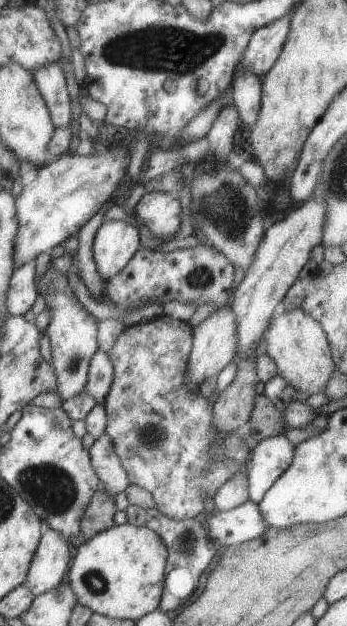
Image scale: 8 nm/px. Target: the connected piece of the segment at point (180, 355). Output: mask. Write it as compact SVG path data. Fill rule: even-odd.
M163 315L143 324L126 327L118 336L118 339L114 342L110 351L106 353L113 367L113 382L111 383L110 391L105 397L105 402L102 405L106 414L105 434L113 443L115 454L118 456L120 465L122 466L124 473L127 475L128 483L146 490L152 496L155 508L158 512L163 516L172 519L194 519L204 514L204 508L202 505L203 498L206 495L213 497L218 491L218 488L226 482L231 475L234 475L239 471L237 469L240 468L240 460L244 462L242 468L246 468L246 464L248 464L250 458L250 450L248 450L248 448L252 448L253 446L253 442L246 434L245 428L239 429L230 435L222 435L221 433L218 433L211 426L213 412L212 404L208 404L207 400L202 399L198 392L192 393L191 396L189 396L188 386L183 381L185 380L187 359L189 358L189 353L191 352L192 347L193 339L191 330L192 327L186 321L174 320Z

